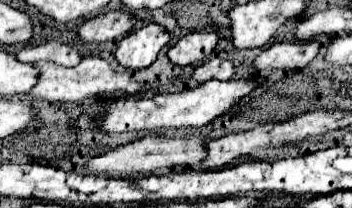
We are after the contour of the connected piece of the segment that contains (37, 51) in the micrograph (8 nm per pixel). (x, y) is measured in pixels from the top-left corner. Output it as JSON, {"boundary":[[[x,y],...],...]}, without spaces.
{"boundary":[[[46,42],[46,44],[40,44],[40,46],[26,46],[24,50],[18,52],[16,56],[20,62],[38,62],[38,60],[46,60],[46,62],[54,62],[54,64],[60,64],[60,66],[76,66],[82,58],[80,54],[62,44],[62,42]]]}

